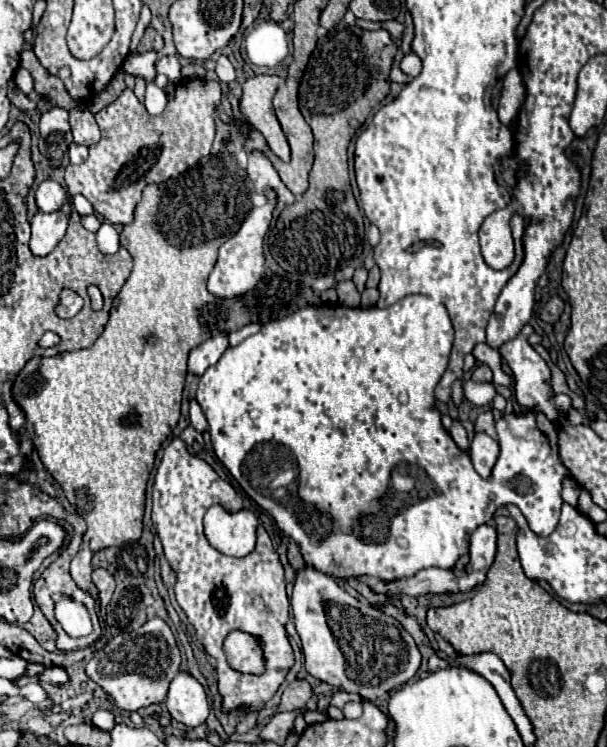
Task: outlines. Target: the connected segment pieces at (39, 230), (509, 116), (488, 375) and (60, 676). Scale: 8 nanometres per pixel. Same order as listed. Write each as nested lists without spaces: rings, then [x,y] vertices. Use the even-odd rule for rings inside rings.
[[[37,212],[31,218],[31,242],[29,248],[35,256],[47,256],[53,252],[53,248],[61,242],[61,238],[67,232],[69,218],[59,212]]]
[[[511,70],[505,80],[503,80],[503,90],[501,90],[501,100],[499,100],[499,120],[501,124],[509,126],[513,122],[513,118],[517,116],[519,106],[525,100],[525,86],[523,80],[519,76],[517,70]]]
[[[481,364],[481,366],[477,366],[477,368],[473,370],[471,380],[475,380],[475,382],[491,382],[491,380],[493,380],[493,372],[491,372],[489,366]]]
[[[47,668],[47,670],[43,670],[41,674],[37,674],[35,678],[37,678],[39,682],[49,682],[49,684],[59,684],[59,686],[63,686],[63,684],[69,682],[65,670],[57,670],[57,668]]]

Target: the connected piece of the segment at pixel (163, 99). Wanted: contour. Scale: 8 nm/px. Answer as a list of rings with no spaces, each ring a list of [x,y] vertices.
[[[149,84],[147,86],[147,94],[145,94],[145,108],[149,114],[161,114],[165,110],[167,104],[167,92],[165,88],[159,88],[157,84]]]

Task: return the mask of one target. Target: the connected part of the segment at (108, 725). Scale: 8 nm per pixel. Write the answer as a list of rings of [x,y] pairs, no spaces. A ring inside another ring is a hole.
[[[108,710],[95,712],[91,722],[94,726],[104,731],[110,731],[115,726],[114,715]],[[97,720],[99,720],[99,724],[97,724]]]

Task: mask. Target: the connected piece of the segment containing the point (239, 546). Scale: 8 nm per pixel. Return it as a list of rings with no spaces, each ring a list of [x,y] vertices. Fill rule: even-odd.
[[[215,504],[205,514],[205,536],[221,554],[247,556],[255,548],[257,516],[251,510],[229,512]]]

